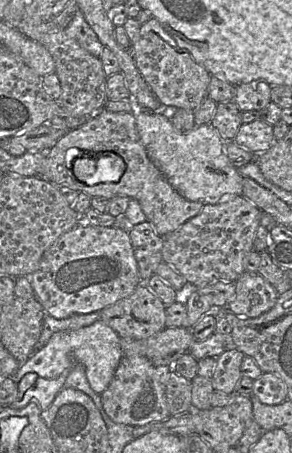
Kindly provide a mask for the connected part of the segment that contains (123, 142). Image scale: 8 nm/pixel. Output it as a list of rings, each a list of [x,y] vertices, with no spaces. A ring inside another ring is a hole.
[[[104,108],[99,110],[93,117],[86,120],[84,124],[76,129],[69,130],[49,150],[37,176],[57,187],[67,186],[79,192],[85,192],[89,196],[112,199],[115,196],[127,196],[137,199],[141,208],[158,235],[164,236],[196,216],[204,206],[199,201],[189,201],[182,197],[168,182],[165,176],[149,159],[145,147],[142,144],[136,127],[136,117],[131,112],[111,112]],[[76,148],[83,153],[97,154],[99,152],[115,152],[122,157],[126,169],[119,181],[99,183],[93,186],[80,184],[71,172],[78,153],[67,152]]]

